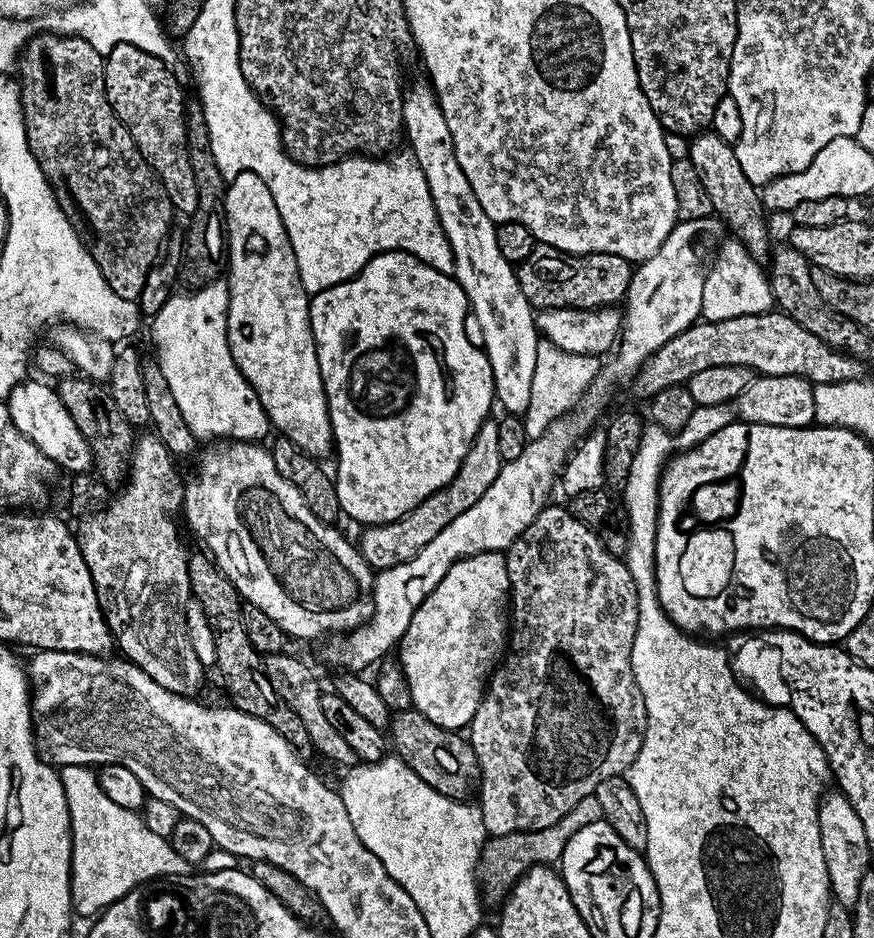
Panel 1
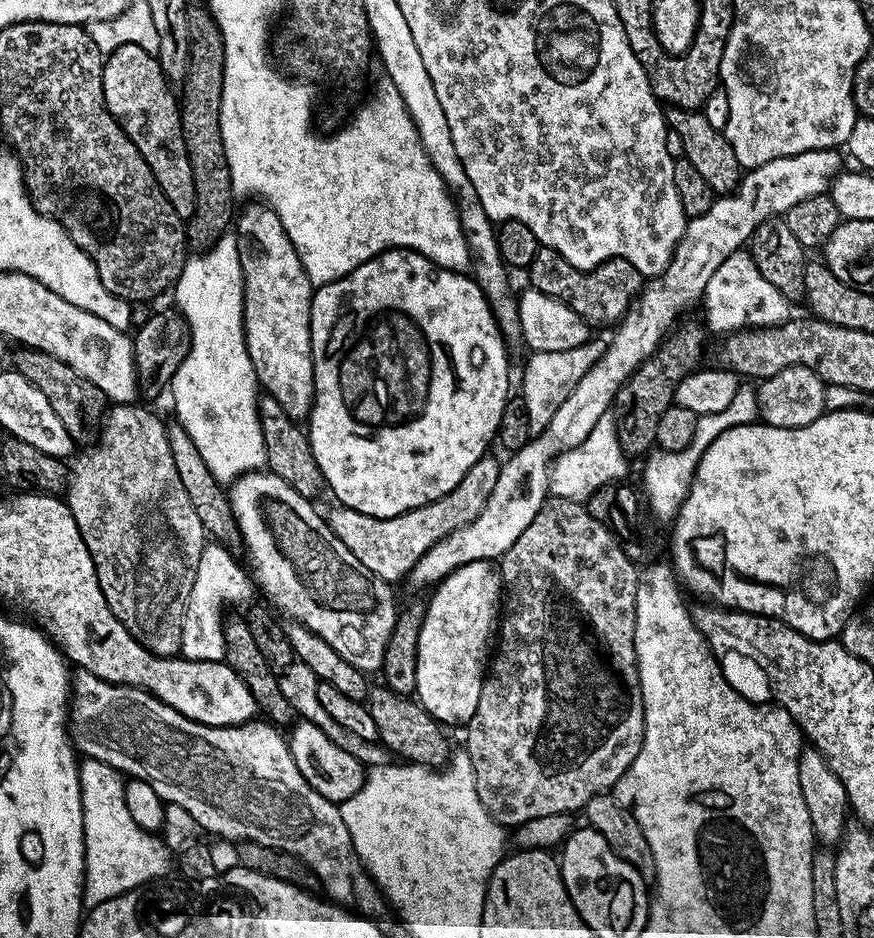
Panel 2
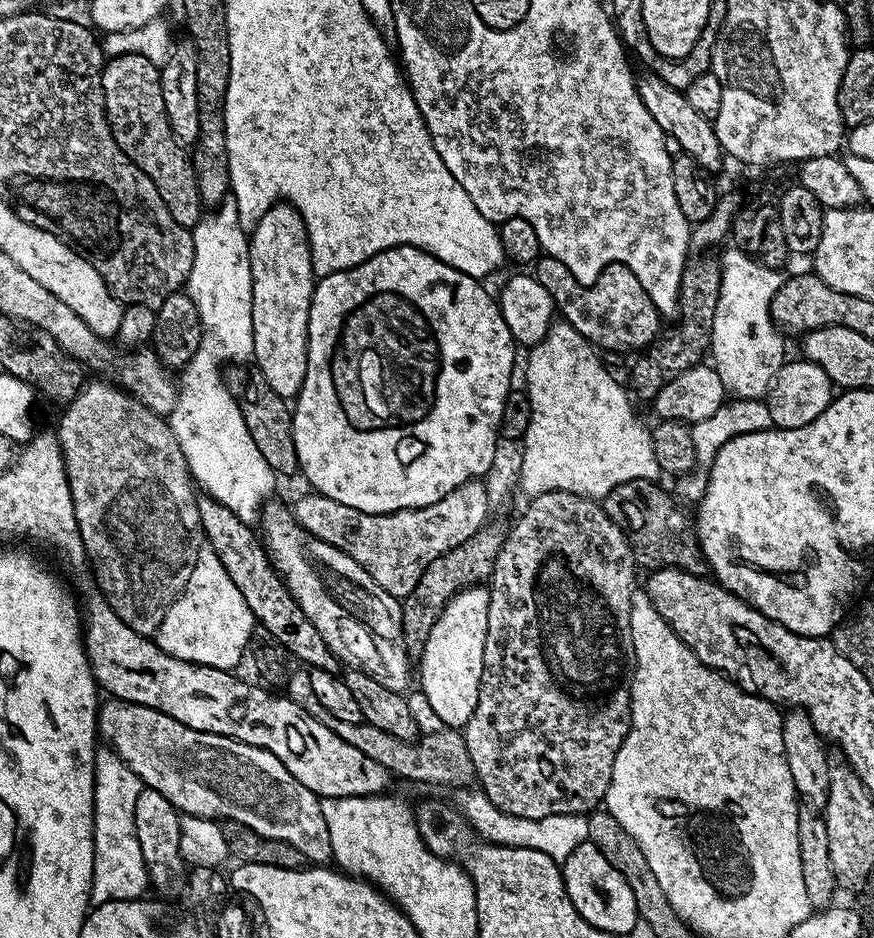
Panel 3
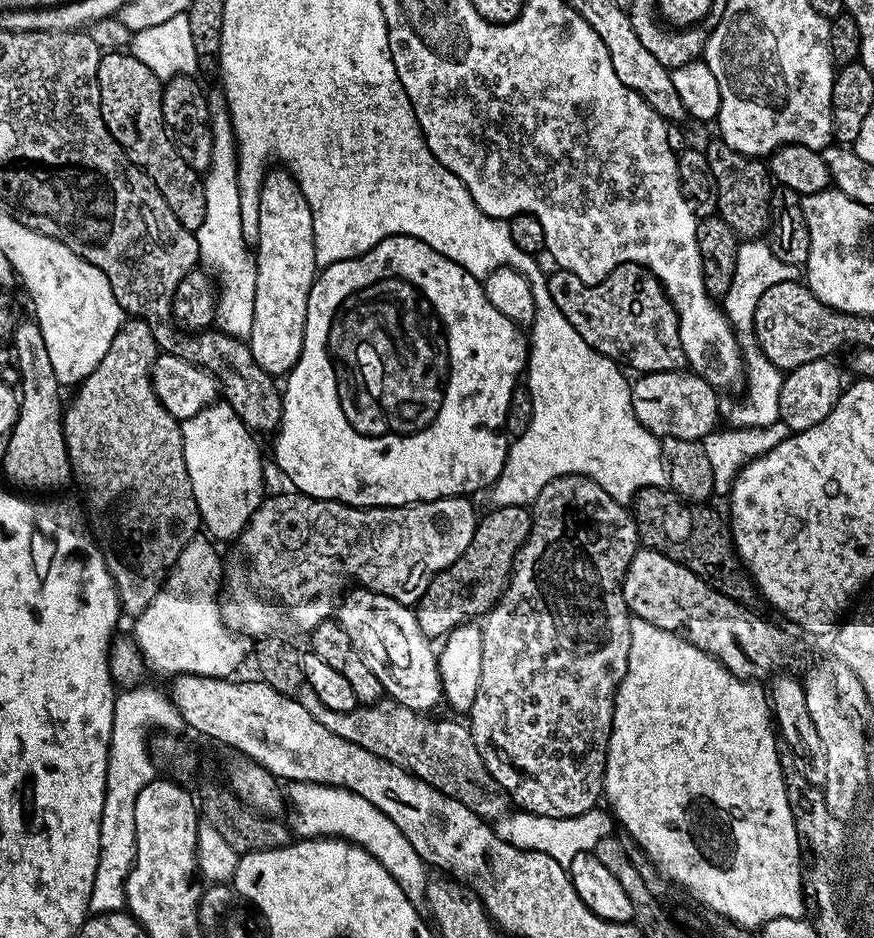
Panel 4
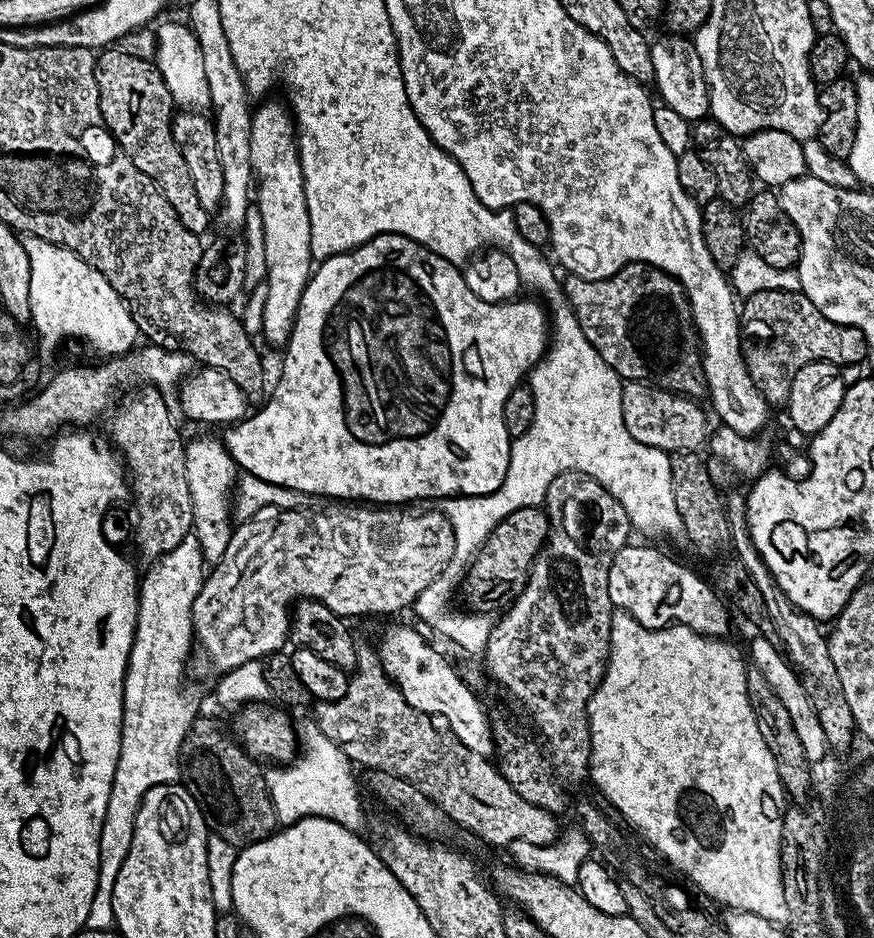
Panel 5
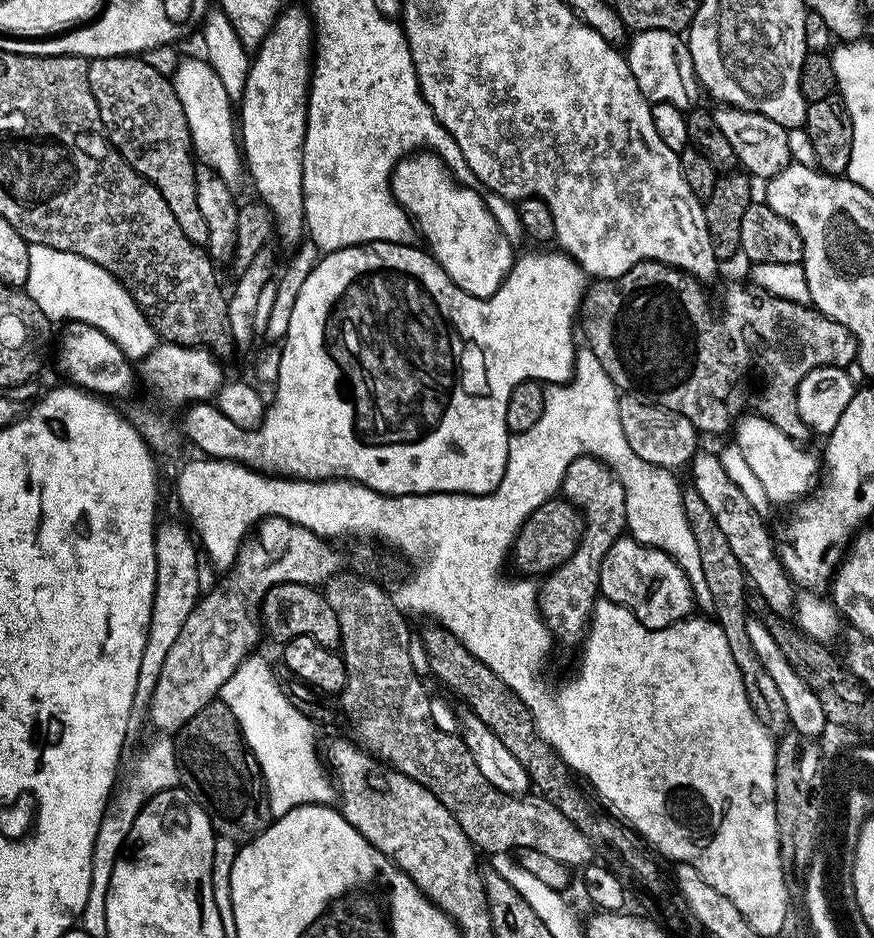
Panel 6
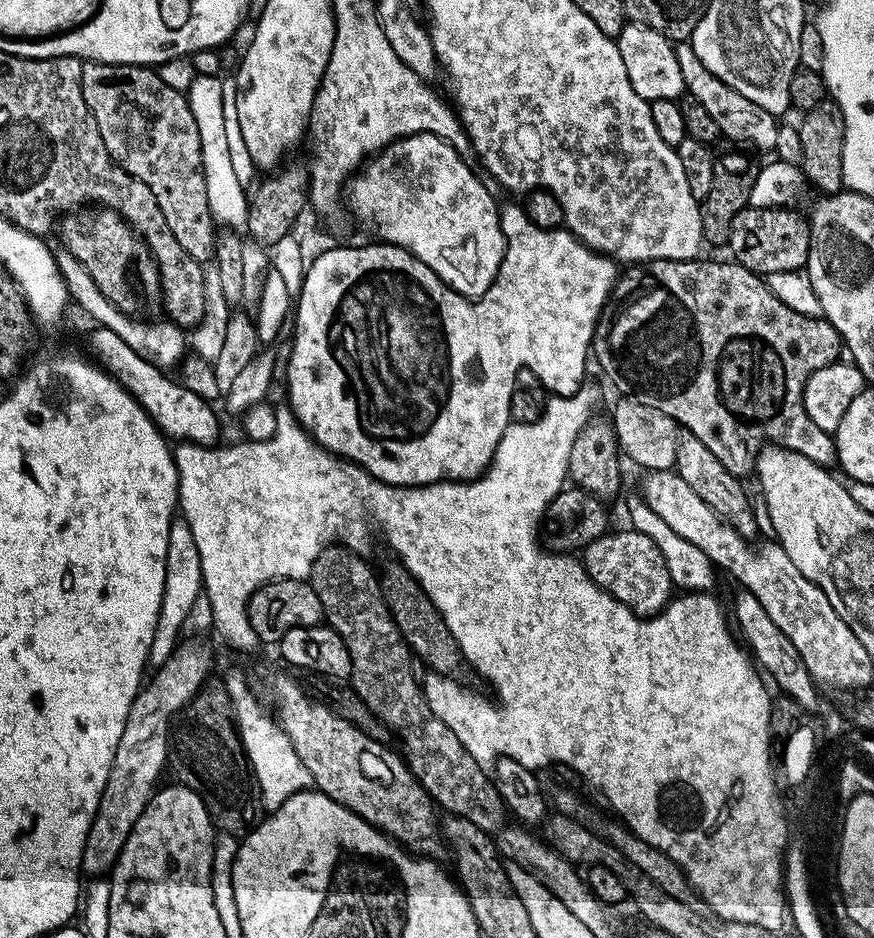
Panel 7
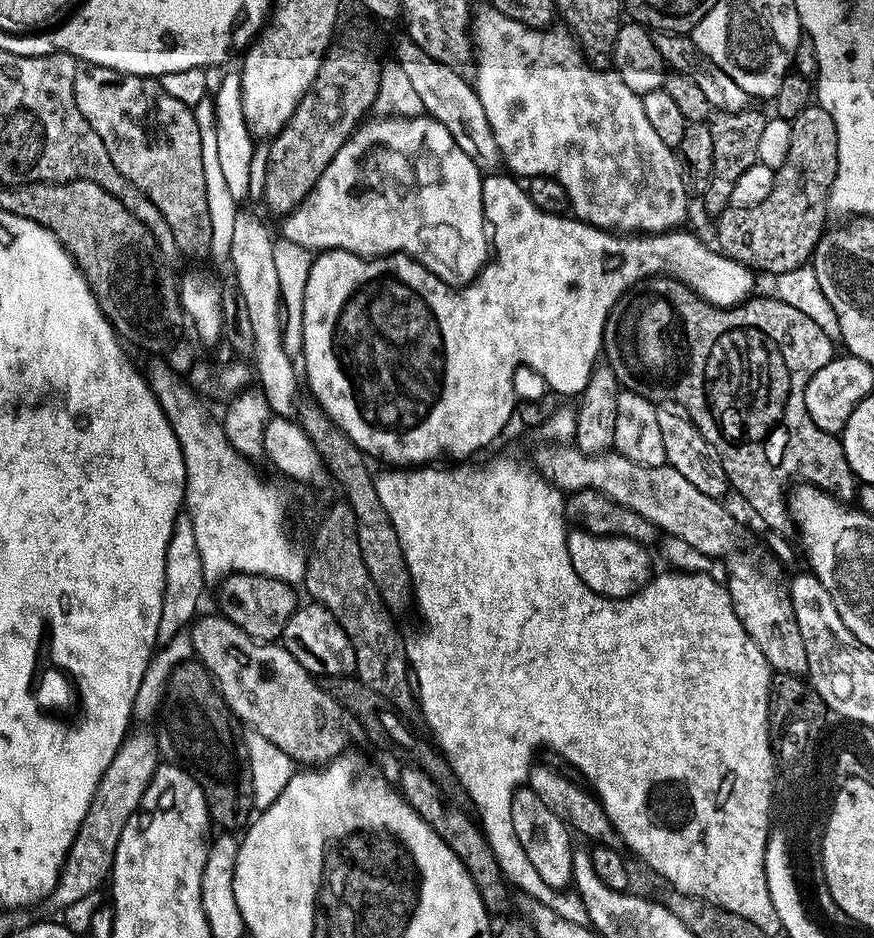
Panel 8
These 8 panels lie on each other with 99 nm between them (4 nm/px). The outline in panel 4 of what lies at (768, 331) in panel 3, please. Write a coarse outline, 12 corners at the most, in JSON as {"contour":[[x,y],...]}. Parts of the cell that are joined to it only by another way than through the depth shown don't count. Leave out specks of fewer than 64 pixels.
{"contour":[[763,239],[736,255],[722,307],[743,349],[737,428],[779,420],[785,373],[757,350],[754,310],[778,282],[800,280]]}

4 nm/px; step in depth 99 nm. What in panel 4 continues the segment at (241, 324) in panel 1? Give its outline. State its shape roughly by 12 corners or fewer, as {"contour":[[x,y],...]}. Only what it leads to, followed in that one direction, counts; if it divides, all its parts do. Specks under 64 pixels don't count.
{"contour":[[283,166],[254,221],[254,326],[272,377],[302,354],[314,218]]}

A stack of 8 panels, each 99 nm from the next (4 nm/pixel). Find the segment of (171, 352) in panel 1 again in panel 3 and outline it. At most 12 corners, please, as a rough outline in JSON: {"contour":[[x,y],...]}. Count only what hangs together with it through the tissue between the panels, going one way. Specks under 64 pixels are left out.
{"contour":[[191,233],[202,338],[166,419],[193,481],[255,525],[278,476],[222,371],[254,350],[249,233]]}

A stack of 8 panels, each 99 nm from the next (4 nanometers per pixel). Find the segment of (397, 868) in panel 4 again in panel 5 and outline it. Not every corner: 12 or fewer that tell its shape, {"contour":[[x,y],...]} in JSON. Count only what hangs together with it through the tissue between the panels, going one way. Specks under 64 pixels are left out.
{"contour":[[319,743],[265,771],[277,821],[363,833],[354,765]]}

